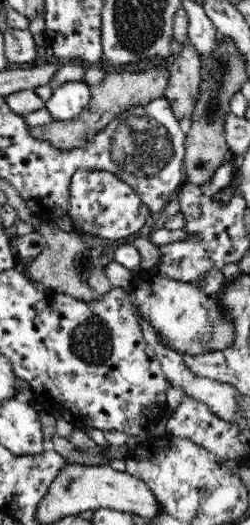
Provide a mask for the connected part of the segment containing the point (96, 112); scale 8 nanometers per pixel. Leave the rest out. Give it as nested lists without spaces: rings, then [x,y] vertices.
[[[167,65],[155,66],[150,70],[128,73],[114,72],[106,74],[101,83],[90,88],[90,100],[87,107],[79,114],[77,119],[71,121],[49,122],[28,129],[28,135],[37,141],[47,141],[51,147],[59,151],[73,151],[85,147],[99,131],[103,131],[113,119],[118,119],[123,113],[141,109],[151,100],[164,98],[164,91],[168,84],[169,72]]]

